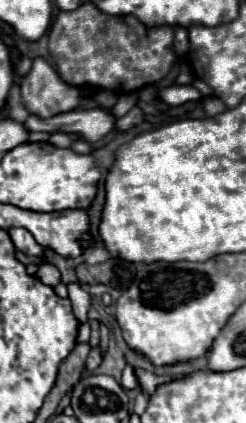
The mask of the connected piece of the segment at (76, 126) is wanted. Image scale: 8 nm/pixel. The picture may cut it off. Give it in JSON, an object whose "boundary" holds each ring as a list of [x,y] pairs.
{"boundary":[[[87,109],[87,111],[69,111],[59,113],[51,119],[41,119],[37,115],[29,115],[25,127],[29,131],[47,131],[47,133],[79,133],[87,141],[99,141],[105,137],[115,125],[115,117],[105,109]]]}

